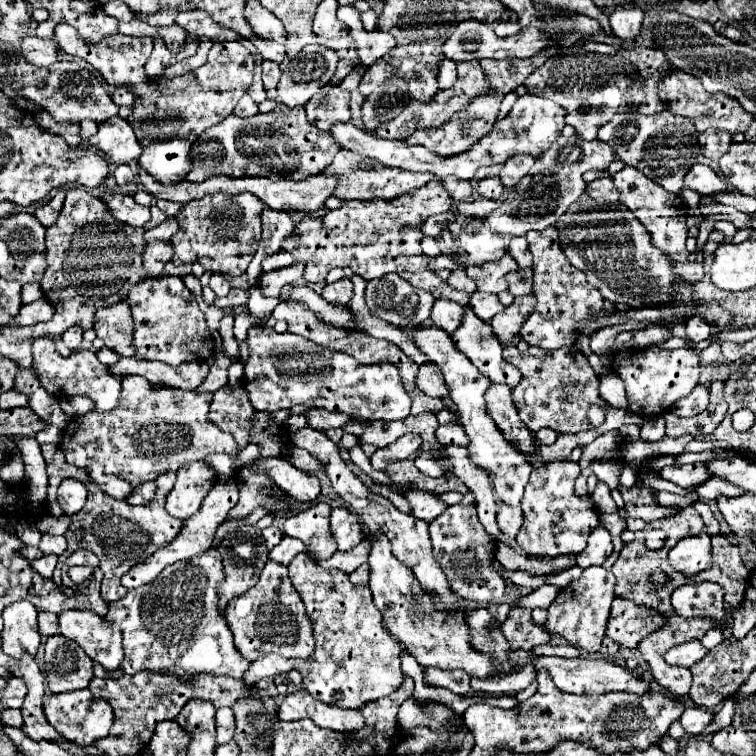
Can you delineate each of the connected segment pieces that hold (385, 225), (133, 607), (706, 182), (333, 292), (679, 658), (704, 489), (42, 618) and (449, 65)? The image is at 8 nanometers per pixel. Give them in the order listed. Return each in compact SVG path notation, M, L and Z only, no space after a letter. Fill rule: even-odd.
M433 178L425 186L409 194L403 194L401 198L361 202L367 208L351 206L355 202L359 200L343 202L339 210L329 210L323 218L315 218L315 220L307 217L295 227L291 238L296 240L297 244L291 250L291 254L295 256L295 260L305 264L305 272L303 272L305 282L325 280L327 272L333 266L341 266L341 268L351 266L353 272L365 280L373 280L387 272L395 272L407 282L411 282L415 288L431 292L436 299L447 298L461 305L469 303L469 294L449 288L445 282L441 282L441 278L437 278L427 268L427 256L419 246L421 236L413 235L413 233L421 233L421 222L425 218L447 212L451 208L451 198L441 186L439 178ZM395 204L397 204L397 214L395 208L393 210L389 208ZM383 206L387 208L383 210ZM408 232L411 233L407 234Z
M211 548L187 562L167 566L153 582L129 590L125 598L111 602L107 620L117 624L123 634L123 672L161 672L185 682L199 674L241 678L249 662L237 654L229 624L219 612L217 588L223 580L223 558Z
M693 164L693 166L689 168L689 172L685 174L683 182L685 182L685 188L697 190L697 192L703 194L703 196L709 196L709 194L713 194L713 192L717 192L717 190L729 190L727 182L725 182L721 176L717 176L717 174L715 174L709 166L705 166L705 164Z
M341 278L333 284L325 284L321 296L327 302L337 302L337 304L349 304L349 300L353 298L353 284L349 278Z
M691 640L691 642L679 644L679 646L675 646L673 650L665 652L665 662L691 668L695 662L703 660L707 654L709 654L709 650L707 650L699 640Z
M709 478L705 482L701 482L697 488L693 488L693 492L701 498L701 500L713 500L717 496L737 496L743 494L741 488L735 488L733 484L727 484L721 478Z
M39 612L39 632L43 636L53 636L57 634L57 616L51 612Z
M443 60L443 62L441 62L441 66L439 66L437 80L439 80L439 88L441 88L441 90L455 86L455 82L457 82L457 70L455 70L455 62Z

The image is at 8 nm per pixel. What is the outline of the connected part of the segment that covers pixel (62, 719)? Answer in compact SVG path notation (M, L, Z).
M87 688L65 692L65 694L53 694L45 700L43 708L45 708L45 716L49 724L57 732L61 732L61 736L65 736L67 740L75 744L83 744L83 746L91 746L97 738L103 738L105 734L109 734L109 728L113 724L111 706L105 700L95 698Z

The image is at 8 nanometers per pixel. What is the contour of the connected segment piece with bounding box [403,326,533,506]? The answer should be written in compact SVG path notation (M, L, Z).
M415 326L415 328L409 328L409 330L403 330L407 334L413 336L415 340L415 346L431 360L435 362L443 376L445 376L445 384L449 388L449 396L451 400L457 404L459 408L459 416L461 416L461 426L465 428L465 432L469 434L469 456L471 460L481 466L487 474L489 474L489 480L493 482L493 488L495 488L495 494L499 496L499 500L503 500L505 504L509 506L519 506L521 502L521 494L523 494L523 488L525 484L529 482L529 474L533 470L533 466L527 462L525 454L521 454L519 450L515 450L505 438L503 434L499 432L499 428L495 426L493 418L489 418L487 410L485 410L485 400L483 400L483 394L485 390L491 386L491 380L485 378L477 366L473 366L473 362L469 362L469 358L465 358L455 346L453 346L453 340L449 338L449 334L441 328L435 328L435 326Z

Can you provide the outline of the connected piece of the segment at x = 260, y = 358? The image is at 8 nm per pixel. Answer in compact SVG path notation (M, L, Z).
M263 322L253 324L249 328L247 338L249 338L249 362L245 366L245 378L247 378L245 388L247 388L247 392L251 392L249 398L251 398L251 404L255 404L255 410L275 412L275 410L281 410L281 408L291 408L295 404L307 404L307 406L345 412L349 416L357 416L364 421L403 420L403 418L409 416L411 398L403 388L399 372L391 364L371 364L371 366L359 364L353 356L349 356L345 352L335 352L335 350L329 350L329 348L323 348L323 346L309 342L309 340L305 340L297 334L291 334L291 332L277 334L275 330L267 328Z

